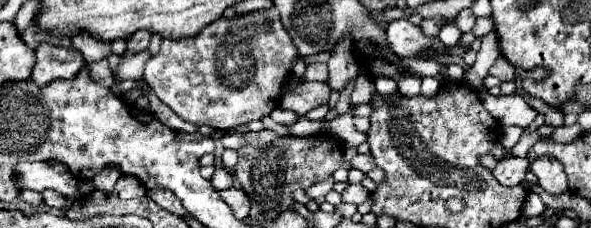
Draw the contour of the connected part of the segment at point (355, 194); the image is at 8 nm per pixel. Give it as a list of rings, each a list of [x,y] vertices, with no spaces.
[[[347,185],[347,189],[341,193],[343,203],[353,203],[353,205],[361,205],[363,201],[369,199],[369,191],[363,185]]]

